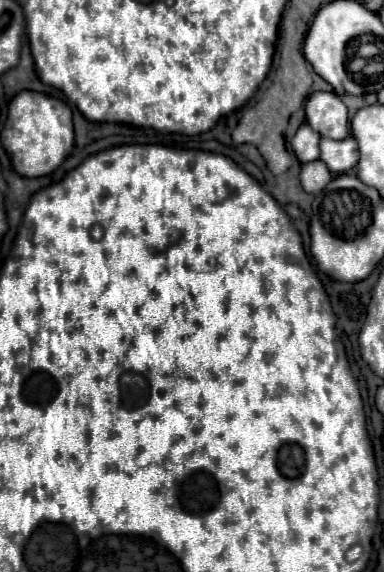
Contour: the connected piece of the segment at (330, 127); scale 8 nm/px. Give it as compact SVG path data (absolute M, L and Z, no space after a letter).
M314 93L306 101L306 121L322 137L336 141L348 137L348 109L336 93Z

